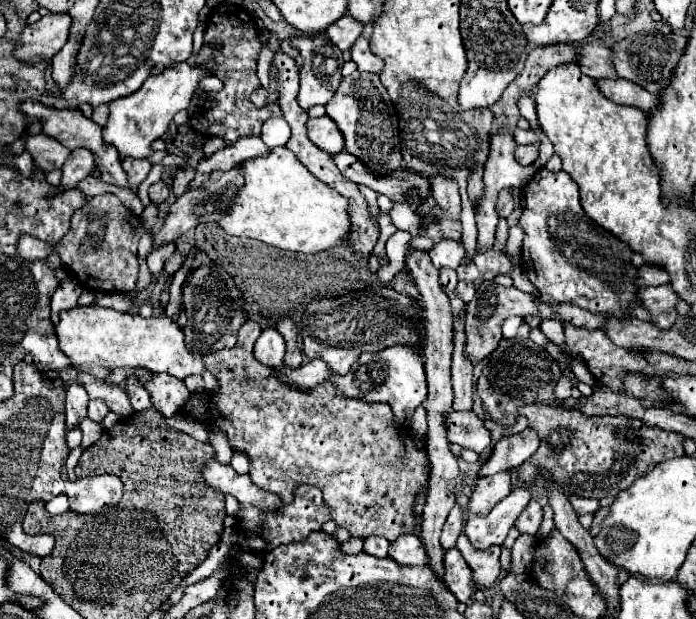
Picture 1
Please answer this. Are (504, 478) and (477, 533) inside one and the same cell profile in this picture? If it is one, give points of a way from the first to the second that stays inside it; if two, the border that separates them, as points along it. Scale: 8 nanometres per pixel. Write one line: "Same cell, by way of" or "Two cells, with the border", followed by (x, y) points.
Two cells, with the border (465, 519), (472, 516), (487, 516), (490, 510), (500, 500), (509, 496), (511, 492)

